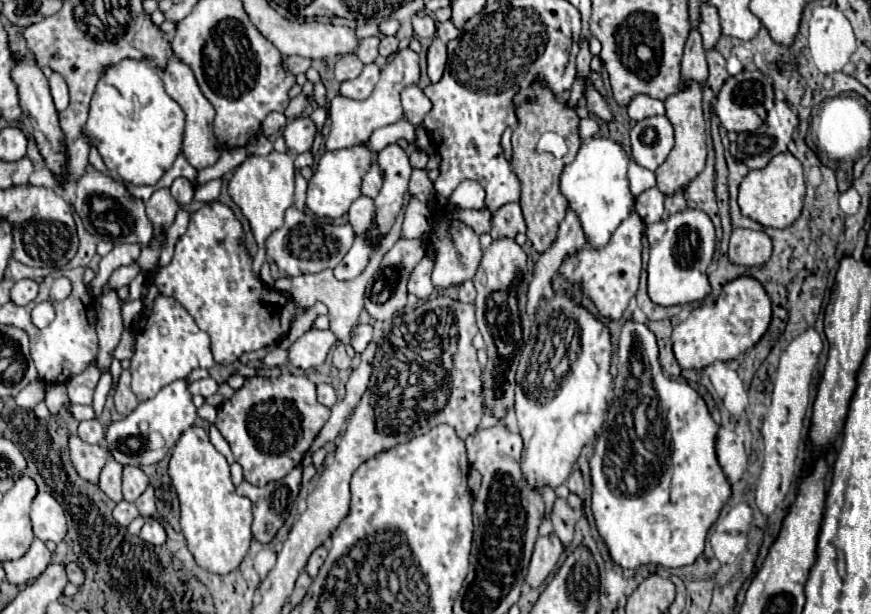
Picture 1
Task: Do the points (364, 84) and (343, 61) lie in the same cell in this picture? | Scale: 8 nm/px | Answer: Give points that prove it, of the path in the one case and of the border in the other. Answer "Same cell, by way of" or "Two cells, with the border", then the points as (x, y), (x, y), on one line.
Two cells, with the border (341, 83), (345, 82), (346, 80), (353, 80), (354, 78), (357, 78), (361, 74), (361, 71), (364, 69), (365, 66)

